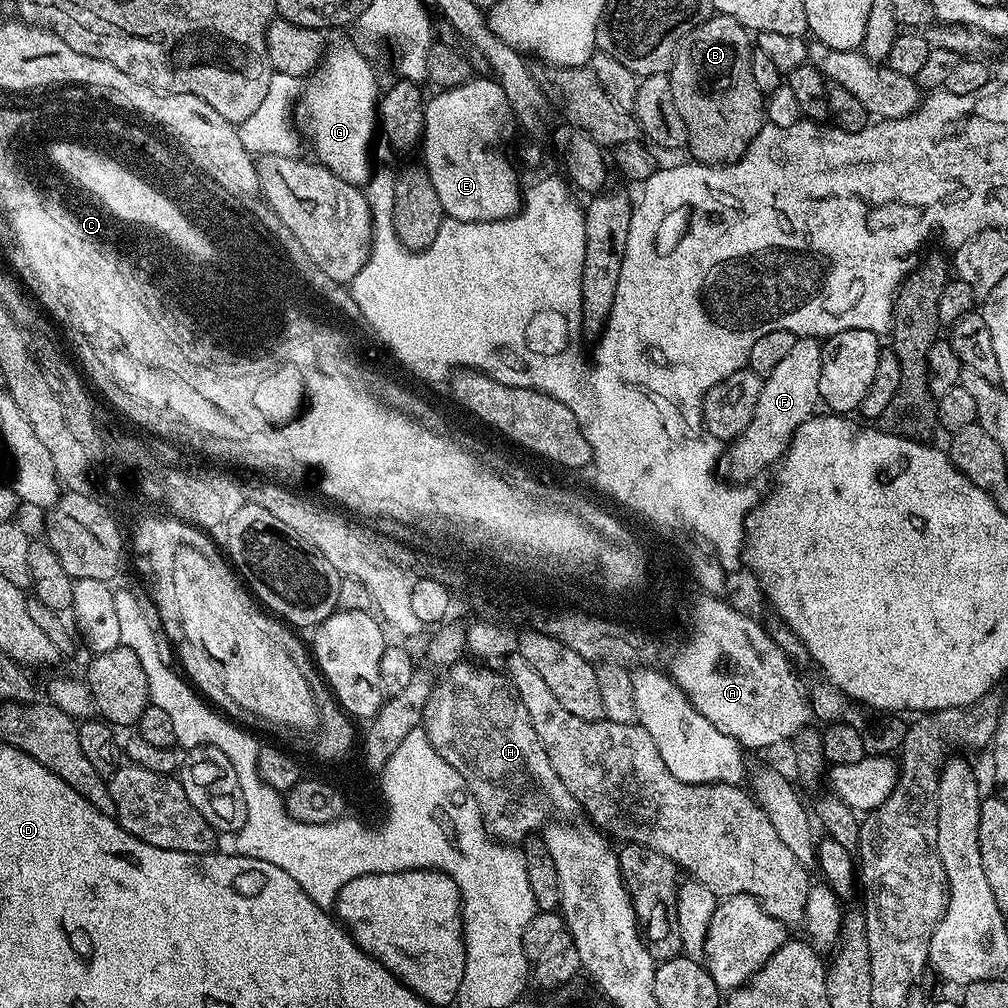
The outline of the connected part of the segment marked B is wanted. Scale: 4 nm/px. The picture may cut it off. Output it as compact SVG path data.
M713 14L706 22L702 22L702 26L698 26L691 34L685 38L680 44L680 48L676 51L676 61L672 64L672 71L667 73L670 82L670 90L674 94L674 106L678 106L678 114L682 114L682 122L686 122L686 130L688 131L687 151L692 151L691 159L697 164L733 164L736 160L742 158L742 154L752 145L754 138L760 133L760 129L766 123L766 96L758 90L757 84L754 82L754 74L750 71L750 62L752 61L752 53L754 51L754 40L750 35L749 29L744 28L734 18L729 16L721 16Z

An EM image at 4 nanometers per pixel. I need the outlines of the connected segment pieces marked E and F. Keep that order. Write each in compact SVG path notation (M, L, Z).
M473 78L457 88L446 88L435 94L437 96L433 100L431 97L424 106L422 164L428 169L434 190L438 190L445 217L462 222L494 222L515 216L522 203L522 184L520 188L520 176L508 157L514 117L502 86L492 78Z
M797 338L794 350L774 366L769 376L763 377L760 385L758 406L754 406L754 416L750 418L750 426L742 430L742 434L731 441L726 452L726 464L737 476L735 479L748 480L759 474L763 468L777 463L788 451L788 443L792 436L817 411L820 399L820 379L822 378L822 358L820 357L821 341L816 338Z

